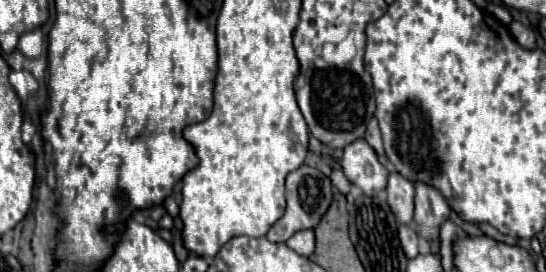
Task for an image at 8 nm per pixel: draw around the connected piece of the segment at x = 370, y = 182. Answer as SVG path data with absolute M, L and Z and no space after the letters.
M358 139L344 149L340 165L348 181L360 187L366 195L376 195L386 187L388 169L378 161L374 149L364 139Z

